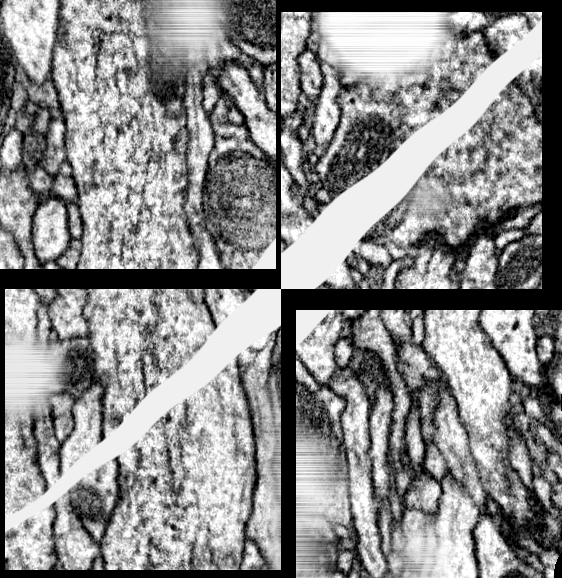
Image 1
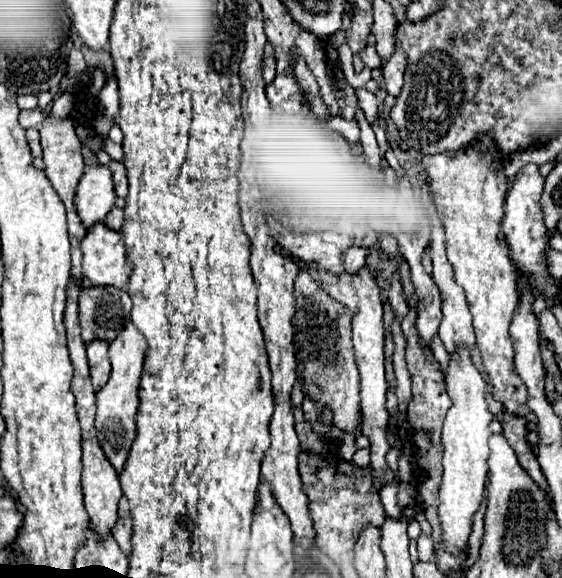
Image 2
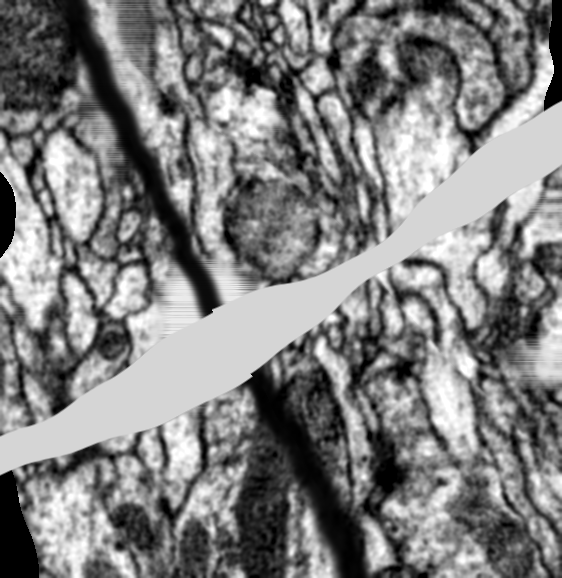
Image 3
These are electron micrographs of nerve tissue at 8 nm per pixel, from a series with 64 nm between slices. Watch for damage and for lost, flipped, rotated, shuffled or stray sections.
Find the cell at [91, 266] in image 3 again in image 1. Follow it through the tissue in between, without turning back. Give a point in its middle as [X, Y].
[50, 228]

